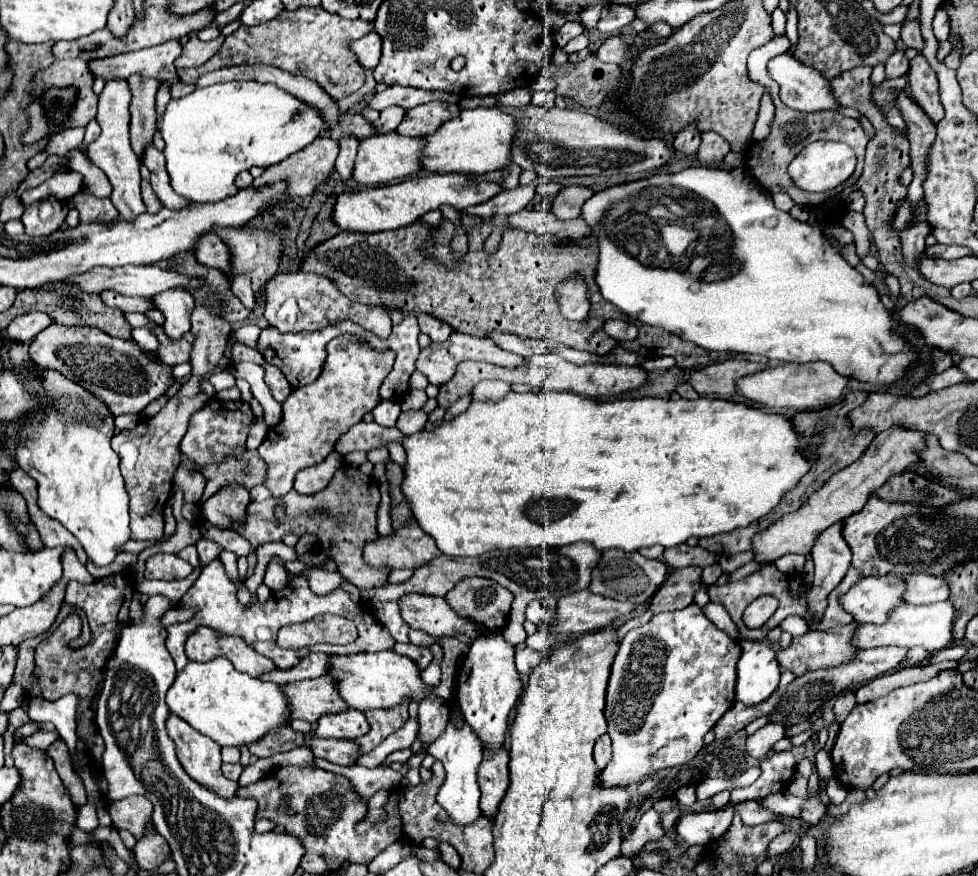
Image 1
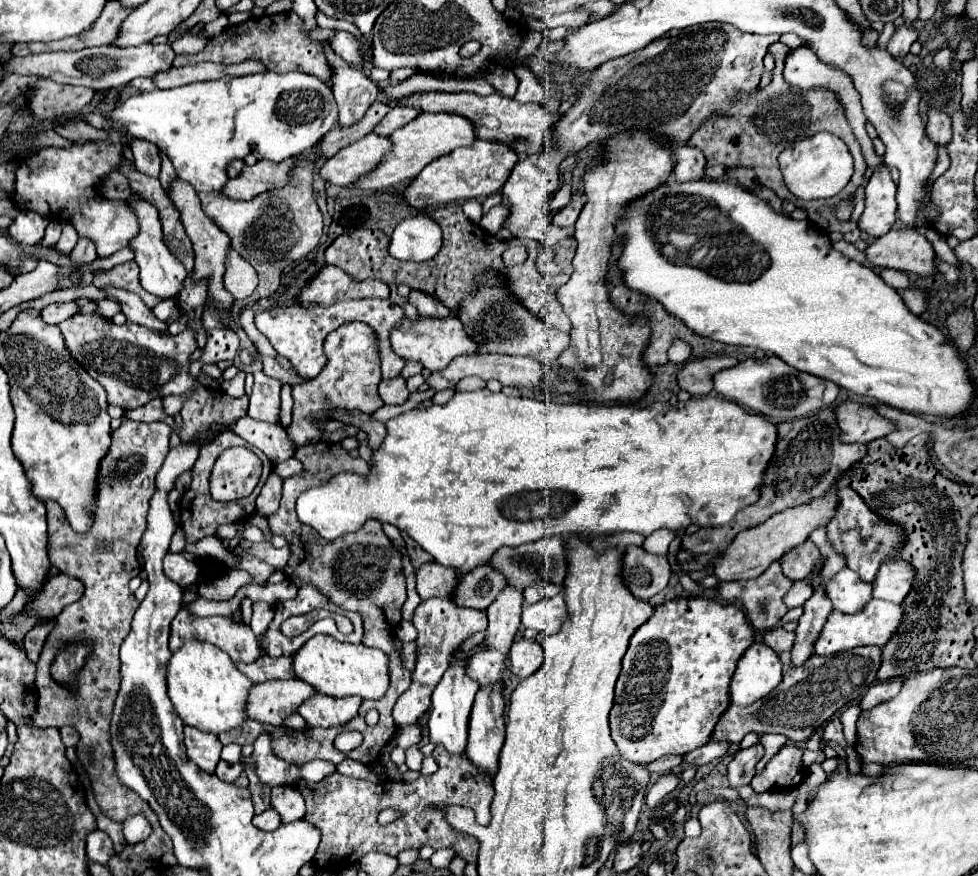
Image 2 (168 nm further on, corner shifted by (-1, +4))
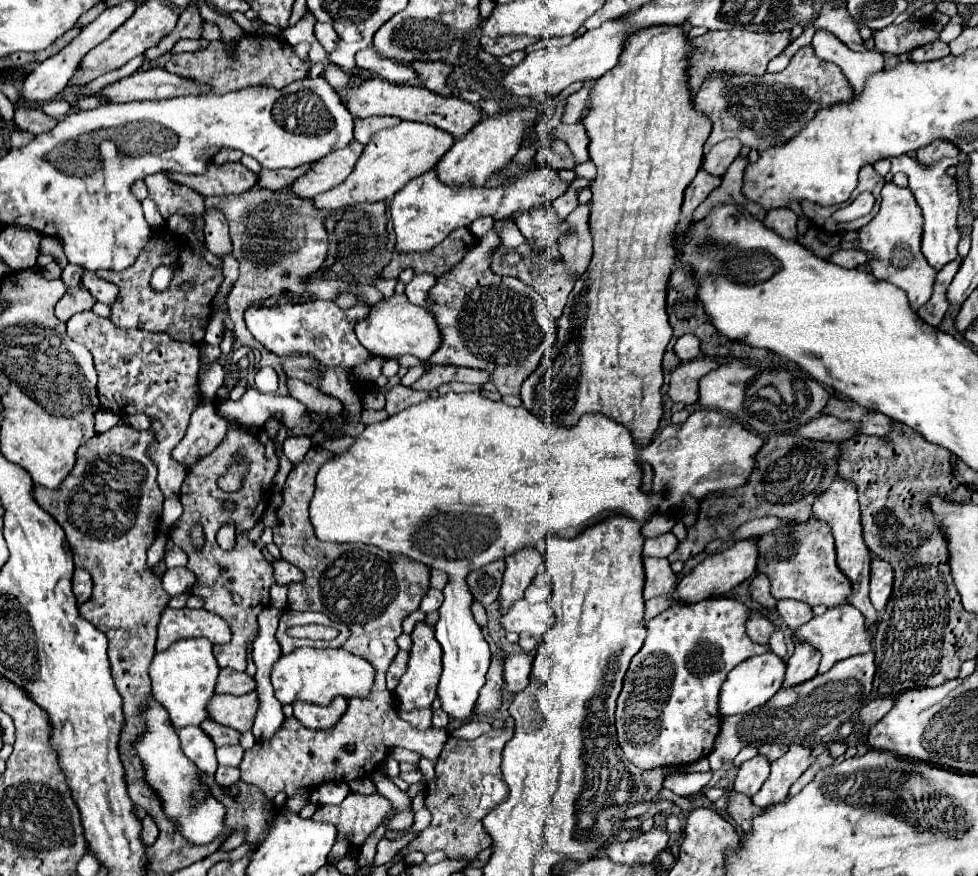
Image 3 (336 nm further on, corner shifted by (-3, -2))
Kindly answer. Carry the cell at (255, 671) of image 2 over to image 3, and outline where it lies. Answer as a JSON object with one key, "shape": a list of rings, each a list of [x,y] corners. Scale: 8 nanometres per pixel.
{"shape":[[[222,668],[218,674],[218,684],[216,684],[216,694],[234,694],[242,696],[248,694],[256,688],[256,680],[250,678],[246,672],[236,672],[232,668]]]}

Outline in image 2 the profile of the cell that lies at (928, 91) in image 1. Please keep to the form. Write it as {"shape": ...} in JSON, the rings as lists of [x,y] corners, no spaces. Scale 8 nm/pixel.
{"shape":[[[930,104],[930,110],[928,110],[928,122],[926,122],[926,132],[928,132],[928,138],[936,144],[946,144],[950,142],[952,138],[952,120],[948,116],[948,112],[942,108],[942,106],[934,106]]]}

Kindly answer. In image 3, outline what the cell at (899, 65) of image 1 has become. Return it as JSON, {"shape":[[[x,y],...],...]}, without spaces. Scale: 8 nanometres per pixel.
{"shape":[[[902,22],[890,24],[878,32],[872,32],[874,48],[884,54],[906,54],[918,46],[938,40],[938,32],[922,22]]]}

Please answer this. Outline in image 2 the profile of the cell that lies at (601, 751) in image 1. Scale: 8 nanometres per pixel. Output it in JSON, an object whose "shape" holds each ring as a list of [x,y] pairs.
{"shape":[[[663,756],[662,758],[659,758],[658,760],[647,764],[642,765],[642,767],[649,770],[651,773],[656,773],[658,775],[663,775],[665,773],[671,772],[674,769],[677,769],[680,764],[682,763],[683,757],[682,756]]]}

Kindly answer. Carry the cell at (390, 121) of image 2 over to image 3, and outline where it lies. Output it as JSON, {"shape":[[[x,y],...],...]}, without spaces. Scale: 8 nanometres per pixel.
{"shape":[[[370,116],[370,118],[358,118],[354,120],[354,138],[360,142],[360,144],[366,144],[370,142],[370,136],[378,130],[384,130],[384,128],[392,128],[396,124],[400,124],[402,120],[400,118],[392,118],[392,116]]]}

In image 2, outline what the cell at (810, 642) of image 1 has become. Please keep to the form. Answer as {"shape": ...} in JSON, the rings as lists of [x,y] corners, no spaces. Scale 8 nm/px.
{"shape":[[[776,626],[776,628],[768,630],[768,632],[764,632],[764,644],[770,646],[776,654],[790,652],[794,638],[796,638],[796,634],[794,632],[786,632],[782,626]]]}

